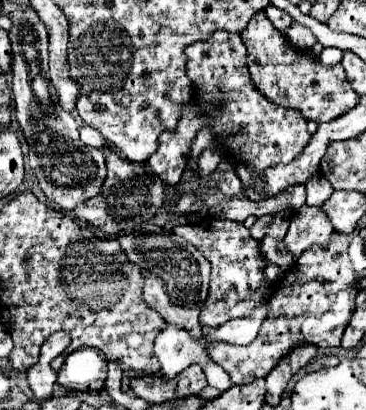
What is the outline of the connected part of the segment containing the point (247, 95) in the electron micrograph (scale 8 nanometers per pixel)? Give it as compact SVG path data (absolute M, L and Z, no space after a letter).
M219 31L219 33L213 33L207 41L197 41L195 45L187 45L185 53L187 53L187 77L191 79L191 85L193 85L193 101L183 103L177 129L163 131L163 135L159 137L157 151L147 159L147 165L151 165L153 173L163 183L169 183L175 187L181 181L183 159L189 153L197 137L197 131L201 131L205 125L209 125L215 131L213 143L223 145L227 159L231 159L233 163L243 163L247 165L247 169L263 171L263 169L269 169L271 165L287 165L289 161L293 161L295 155L303 151L303 147L311 139L307 131L307 121L295 109L275 105L273 101L267 101L267 97L263 97L259 89L255 89L255 83L251 81L251 75L247 69L247 49L243 45L241 35Z

